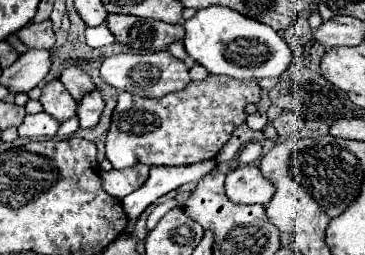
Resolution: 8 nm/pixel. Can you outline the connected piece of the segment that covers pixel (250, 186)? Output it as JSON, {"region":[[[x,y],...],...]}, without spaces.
{"region":[[[238,166],[226,174],[226,196],[234,204],[268,204],[272,190],[256,166]]]}

